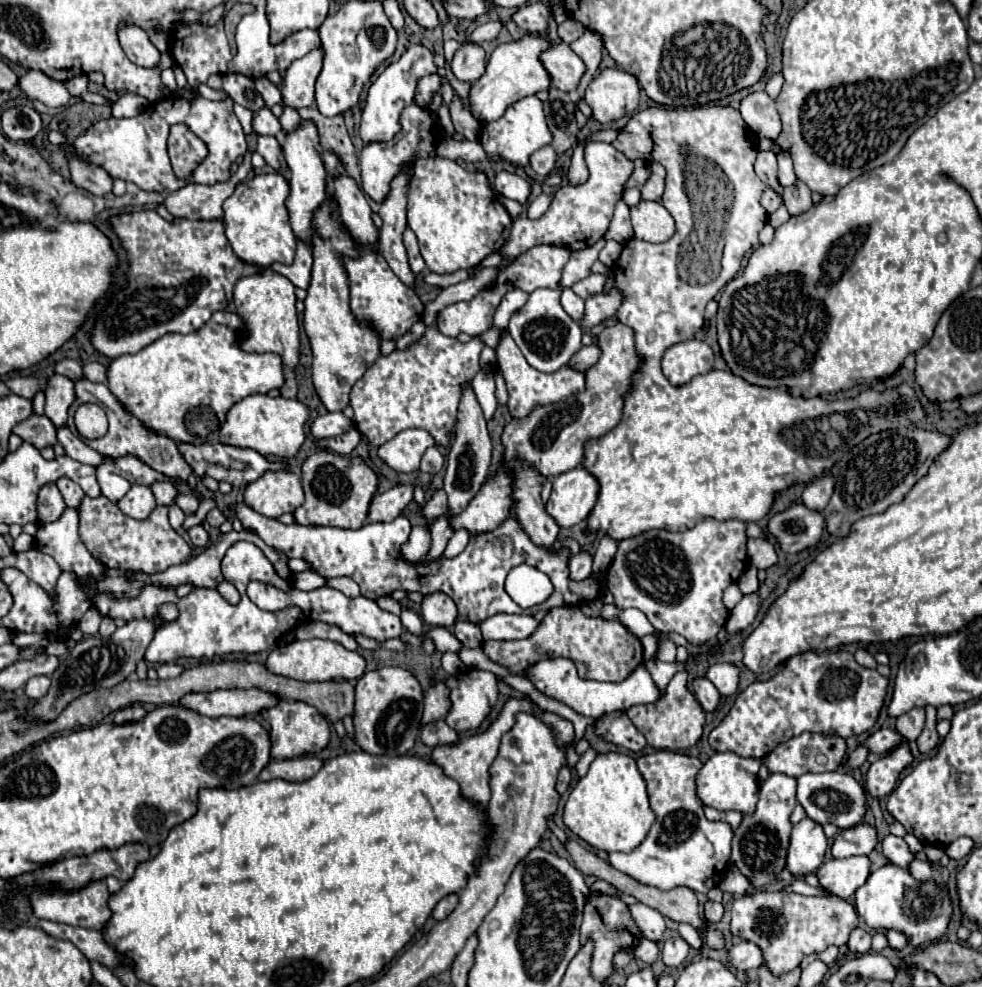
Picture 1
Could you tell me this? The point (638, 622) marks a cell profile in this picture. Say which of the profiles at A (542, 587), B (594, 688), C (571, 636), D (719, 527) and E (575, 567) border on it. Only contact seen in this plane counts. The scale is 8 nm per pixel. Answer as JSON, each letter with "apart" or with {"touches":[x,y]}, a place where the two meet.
{"A":"apart","B":"apart","C":{"touches":[624,624]},"D":{"touches":[640,610]},"E":"apart"}

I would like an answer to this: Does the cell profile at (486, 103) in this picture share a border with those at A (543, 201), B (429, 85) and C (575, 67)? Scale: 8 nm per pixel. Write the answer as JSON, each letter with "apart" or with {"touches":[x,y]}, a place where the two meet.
{"A":"apart","B":"apart","C":{"touches":[544,65]}}

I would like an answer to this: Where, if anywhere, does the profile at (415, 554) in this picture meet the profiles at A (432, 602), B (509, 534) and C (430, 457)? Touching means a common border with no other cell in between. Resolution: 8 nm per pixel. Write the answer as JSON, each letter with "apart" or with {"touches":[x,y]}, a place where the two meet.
{"A":"apart","B":{"touches":[402,556]},"C":"apart"}

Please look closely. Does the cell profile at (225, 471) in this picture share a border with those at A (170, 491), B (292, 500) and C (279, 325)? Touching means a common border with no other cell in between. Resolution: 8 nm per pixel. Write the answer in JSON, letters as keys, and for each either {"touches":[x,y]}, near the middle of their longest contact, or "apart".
{"A":"apart","B":{"touches":[263,474]},"C":"apart"}

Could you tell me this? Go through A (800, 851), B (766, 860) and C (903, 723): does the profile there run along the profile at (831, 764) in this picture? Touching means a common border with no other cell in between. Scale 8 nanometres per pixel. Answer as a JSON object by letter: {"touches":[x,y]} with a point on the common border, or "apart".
{"A":"apart","B":{"touches":[784,774]},"C":"apart"}

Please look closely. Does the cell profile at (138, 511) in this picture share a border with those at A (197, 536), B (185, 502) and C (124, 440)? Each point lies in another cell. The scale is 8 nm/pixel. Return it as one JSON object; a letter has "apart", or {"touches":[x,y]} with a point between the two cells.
{"A":"apart","B":"apart","C":"apart"}

